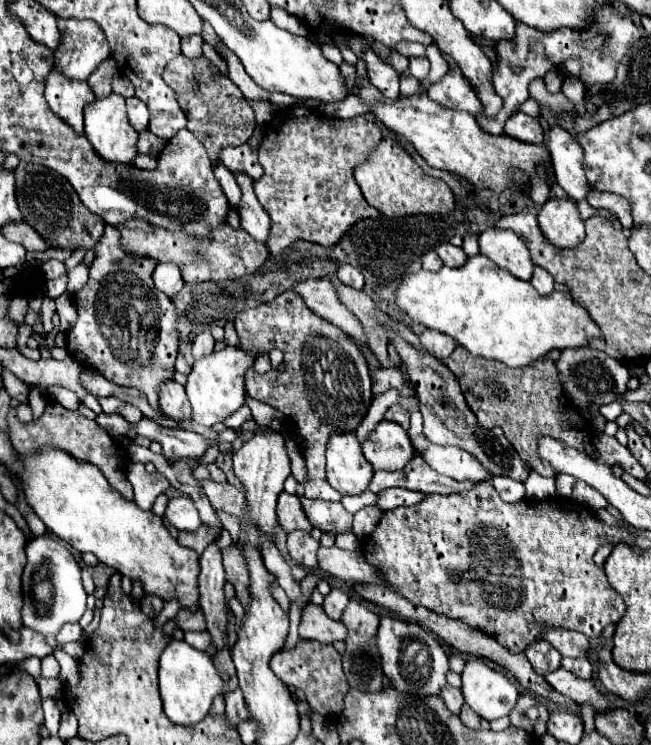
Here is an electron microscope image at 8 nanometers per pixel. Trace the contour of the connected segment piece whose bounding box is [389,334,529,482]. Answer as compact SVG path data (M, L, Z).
M389 334L389 338L395 344L401 360L405 362L411 382L415 384L417 398L419 398L419 408L421 408L421 414L423 414L423 420L425 420L425 430L423 430L425 436L433 444L457 446L457 448L469 452L491 474L509 476L513 480L525 482L527 476L529 476L527 464L515 454L513 446L509 444L509 440L505 436L497 438L489 430L477 426L477 418L469 410L469 406L467 406L467 402L465 402L465 398L461 394L461 388L457 386L457 380L453 378L453 374L449 374L449 370L443 364L439 364L433 356L413 350L405 340L399 340L395 334Z

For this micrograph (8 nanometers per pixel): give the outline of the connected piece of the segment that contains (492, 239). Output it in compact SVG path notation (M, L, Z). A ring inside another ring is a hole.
M489 228L479 236L481 254L493 260L499 268L509 270L519 280L529 280L533 274L533 262L525 242L511 230Z

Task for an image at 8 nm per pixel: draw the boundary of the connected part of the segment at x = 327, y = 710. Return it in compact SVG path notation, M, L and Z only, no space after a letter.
M299 640L293 650L281 650L271 658L271 670L275 676L287 686L295 686L303 690L307 704L319 712L323 718L335 722L341 718L343 700L349 690L345 682L345 674L341 668L341 654L331 644L321 644L313 640Z

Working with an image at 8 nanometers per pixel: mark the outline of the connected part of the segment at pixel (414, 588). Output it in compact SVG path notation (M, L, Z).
M489 482L477 490L451 496L425 496L415 506L399 506L383 512L373 534L361 540L365 560L377 568L389 586L415 606L433 610L451 620L477 628L495 638L509 652L525 652L529 644L541 640L547 628L567 628L587 638L601 636L607 624L617 624L625 614L625 604L609 586L605 572L595 566L593 554L603 544L633 544L631 534L621 526L609 526L573 498L553 496L547 500L521 500L507 504Z

